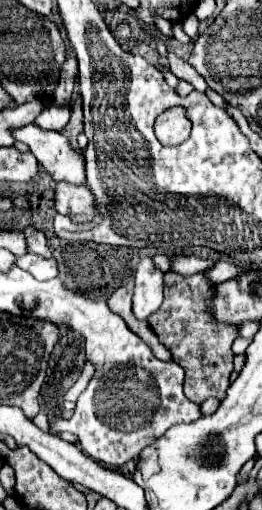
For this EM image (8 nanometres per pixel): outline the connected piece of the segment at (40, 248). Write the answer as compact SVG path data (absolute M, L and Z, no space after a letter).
M24 228L24 236L26 236L28 252L40 254L40 256L44 256L44 258L50 258L50 256L52 256L52 252L50 252L50 248L48 248L48 240L46 240L44 232L34 230L34 228Z

